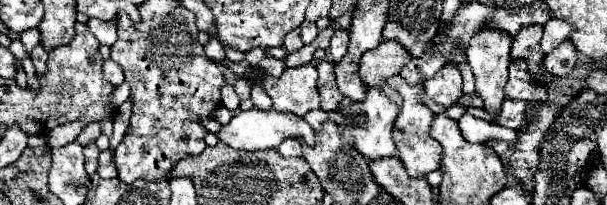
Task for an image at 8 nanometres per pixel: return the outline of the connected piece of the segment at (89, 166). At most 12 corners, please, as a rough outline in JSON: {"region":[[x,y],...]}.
{"region":[[84,146],[86,172],[94,174],[98,166],[98,146]]}

